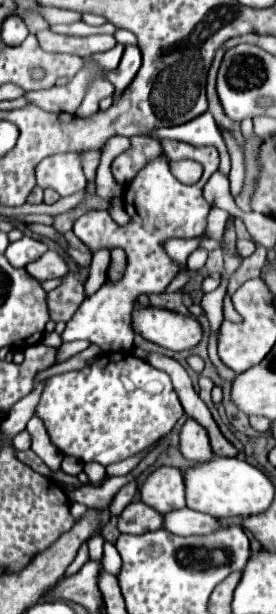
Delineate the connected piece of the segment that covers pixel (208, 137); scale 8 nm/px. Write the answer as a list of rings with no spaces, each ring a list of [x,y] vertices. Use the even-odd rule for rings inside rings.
[[[210,111],[202,113],[200,117],[196,117],[196,121],[188,121],[184,125],[178,127],[162,127],[162,129],[154,129],[150,133],[152,137],[158,139],[172,139],[172,141],[186,141],[190,145],[214,145],[220,153],[224,153],[224,173],[226,173],[226,143],[222,141],[220,129],[212,117]]]

